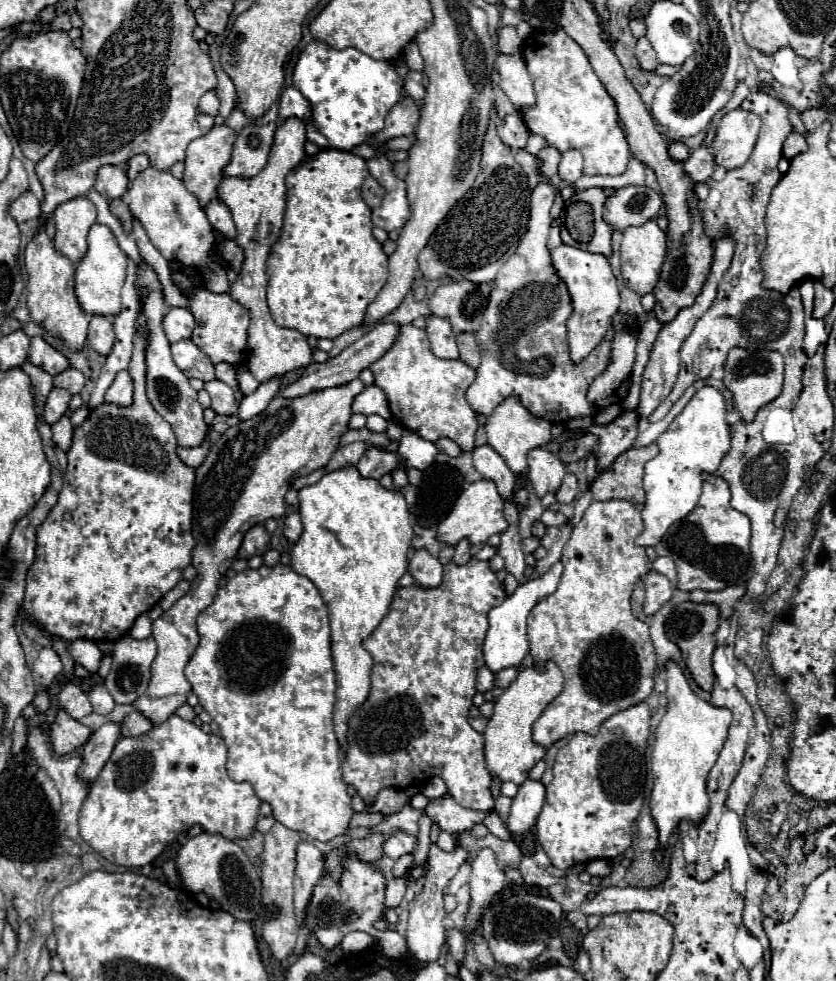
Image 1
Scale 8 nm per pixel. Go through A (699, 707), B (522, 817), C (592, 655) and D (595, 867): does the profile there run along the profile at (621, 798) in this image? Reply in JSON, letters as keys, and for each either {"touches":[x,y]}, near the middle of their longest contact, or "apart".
{"A":{"touches":[646,741]},"B":{"touches":[542,805]},"C":{"touches":[605,720]},"D":{"touches":[598,858]}}

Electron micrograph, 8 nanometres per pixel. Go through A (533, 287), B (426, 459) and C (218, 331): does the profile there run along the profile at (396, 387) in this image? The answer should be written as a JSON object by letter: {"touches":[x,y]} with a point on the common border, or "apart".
{"A":{"touches":[466,393]},"B":{"touches":[418,434]},"C":"apart"}

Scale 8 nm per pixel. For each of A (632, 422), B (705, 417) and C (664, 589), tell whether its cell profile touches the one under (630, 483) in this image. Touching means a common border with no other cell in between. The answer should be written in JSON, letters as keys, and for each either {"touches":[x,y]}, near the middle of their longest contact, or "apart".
{"A":{"touches":[615,458]},"B":{"touches":[643,472]},"C":"apart"}

